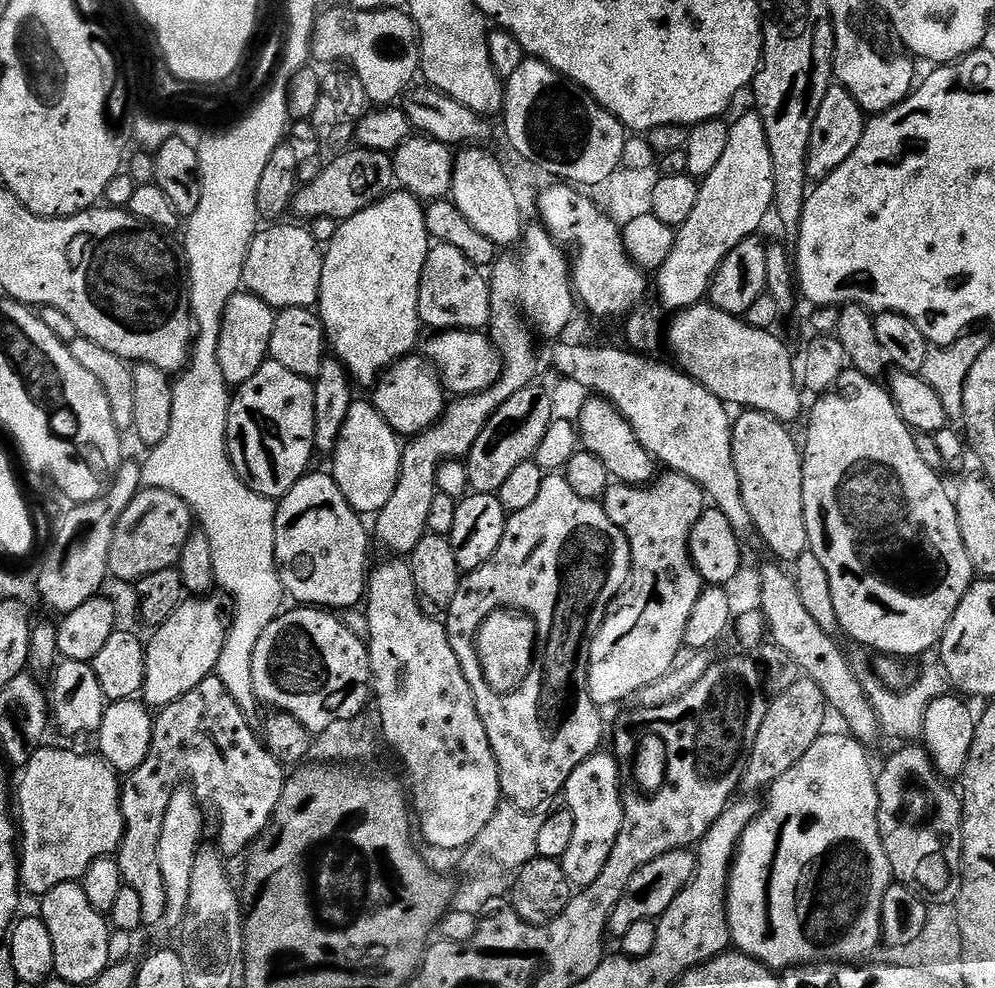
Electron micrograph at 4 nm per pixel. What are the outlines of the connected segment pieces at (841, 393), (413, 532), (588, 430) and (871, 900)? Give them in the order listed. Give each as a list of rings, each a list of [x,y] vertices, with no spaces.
[[[849,370],[842,374],[835,389],[823,393],[820,400],[807,413],[808,437],[802,440],[802,455],[804,458],[804,477],[802,478],[802,498],[806,510],[806,534],[808,535],[808,547],[817,556],[826,570],[830,580],[831,593],[834,596],[834,614],[837,615],[839,631],[846,634],[852,640],[873,648],[874,653],[883,654],[885,657],[905,658],[904,656],[923,657],[924,653],[933,651],[939,645],[944,636],[946,626],[950,618],[954,618],[954,610],[962,602],[962,598],[968,593],[968,588],[974,582],[974,571],[970,558],[967,557],[966,546],[963,545],[962,533],[959,530],[958,514],[953,493],[944,489],[940,481],[941,473],[922,462],[915,446],[916,437],[911,428],[905,424],[898,414],[896,403],[892,400],[892,394],[883,383],[877,382],[862,373]]]
[[[539,222],[529,223],[518,241],[519,248],[520,253],[517,256],[501,255],[490,272],[490,287],[492,289],[490,339],[495,344],[496,351],[502,361],[500,380],[494,382],[494,386],[490,386],[484,392],[453,399],[445,407],[444,415],[440,417],[438,423],[432,424],[425,432],[420,432],[411,437],[403,445],[401,470],[398,474],[397,485],[394,487],[394,494],[391,495],[390,502],[386,502],[383,510],[375,513],[374,516],[374,520],[376,520],[375,539],[377,536],[380,539],[381,546],[392,551],[389,553],[411,554],[414,546],[418,546],[418,542],[428,532],[430,506],[438,491],[436,487],[438,470],[448,460],[460,460],[467,457],[468,451],[474,446],[474,442],[478,442],[478,434],[482,434],[486,422],[490,422],[490,418],[502,406],[502,402],[514,398],[514,394],[518,394],[518,390],[529,387],[535,381],[532,379],[536,376],[536,348],[532,345],[532,332],[524,325],[524,316],[520,313],[520,308],[548,336],[556,336],[559,332],[566,331],[576,308],[578,312],[576,293],[572,290],[572,265],[569,253],[557,244],[555,238],[544,229],[544,225]]]
[[[590,398],[582,408],[578,427],[583,447],[608,465],[609,472],[619,483],[643,486],[657,475],[657,461],[653,460],[642,442],[638,442],[632,427],[609,400]]]
[[[851,734],[844,736],[819,736],[802,754],[802,758],[778,782],[767,789],[768,801],[763,801],[759,814],[754,818],[740,839],[736,848],[736,859],[732,862],[732,872],[728,876],[728,930],[730,940],[745,956],[773,970],[791,970],[797,966],[811,966],[825,962],[860,962],[882,944],[882,898],[886,898],[886,890],[894,882],[892,867],[886,858],[886,850],[882,846],[880,827],[878,826],[878,790],[876,789],[877,773],[872,772],[872,764],[868,761],[868,752],[863,743]]]

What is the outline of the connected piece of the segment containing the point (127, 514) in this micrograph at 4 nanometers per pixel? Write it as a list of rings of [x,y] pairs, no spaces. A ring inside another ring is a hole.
[[[144,488],[137,493],[134,502],[126,506],[122,518],[118,518],[114,542],[110,546],[109,573],[120,580],[135,582],[141,576],[177,567],[182,546],[186,546],[193,531],[193,510],[186,502],[182,502],[182,498],[178,498],[178,494],[170,494],[170,490]]]

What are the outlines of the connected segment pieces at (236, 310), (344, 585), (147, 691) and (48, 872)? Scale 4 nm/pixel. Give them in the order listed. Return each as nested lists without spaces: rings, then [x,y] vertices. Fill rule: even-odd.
[[[249,292],[236,293],[225,306],[223,326],[219,332],[218,362],[229,387],[240,387],[257,373],[269,357],[275,313],[268,303]]]
[[[313,471],[311,474],[306,474],[302,479],[292,487],[285,496],[280,497],[278,501],[278,507],[275,514],[275,558],[276,566],[279,570],[280,582],[284,587],[285,593],[292,599],[296,600],[302,606],[309,607],[321,607],[325,610],[345,610],[347,608],[357,607],[366,596],[367,591],[367,577],[368,577],[368,548],[370,546],[368,542],[368,536],[370,540],[370,532],[368,532],[362,522],[363,517],[361,513],[356,512],[346,502],[346,498],[342,490],[336,492],[339,488],[331,475]]]
[[[185,598],[170,614],[165,624],[159,625],[146,644],[146,678],[142,700],[149,709],[159,710],[190,694],[198,682],[213,675],[228,637],[226,616],[220,613],[220,604],[212,598]]]
[[[42,746],[30,758],[30,762],[23,765],[22,772],[24,777],[20,780],[20,789],[14,792],[14,816],[18,821],[18,855],[20,858],[20,882],[25,893],[33,892],[36,898],[43,898],[47,892],[54,890],[54,886],[62,886],[73,882],[83,881],[84,875],[90,870],[94,862],[111,857],[120,850],[120,844],[123,842],[124,818],[123,810],[120,805],[122,780],[116,769],[102,762],[99,755],[83,756],[76,752],[71,756],[64,748],[48,748]]]

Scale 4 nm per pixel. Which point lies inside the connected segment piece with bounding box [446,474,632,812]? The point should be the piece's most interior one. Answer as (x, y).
(565, 547)

